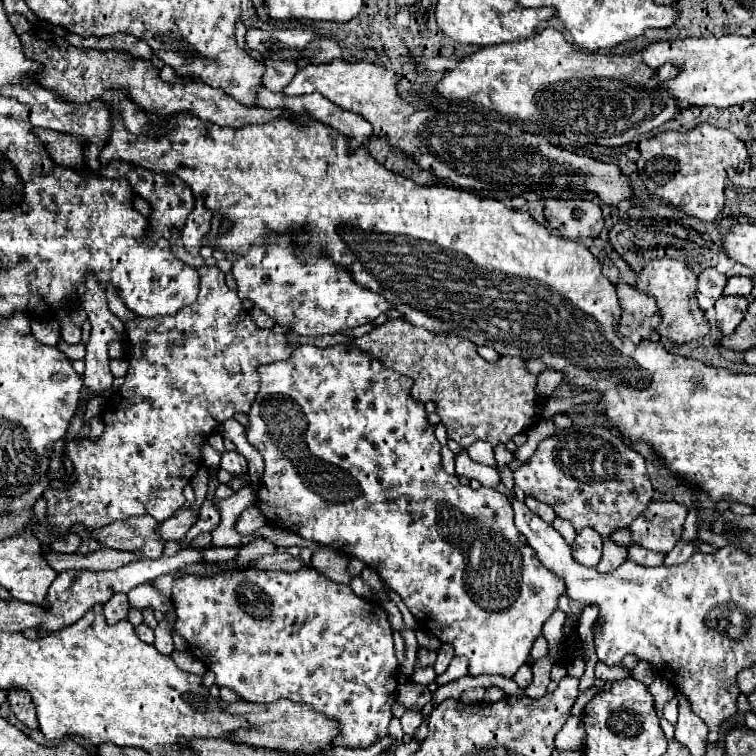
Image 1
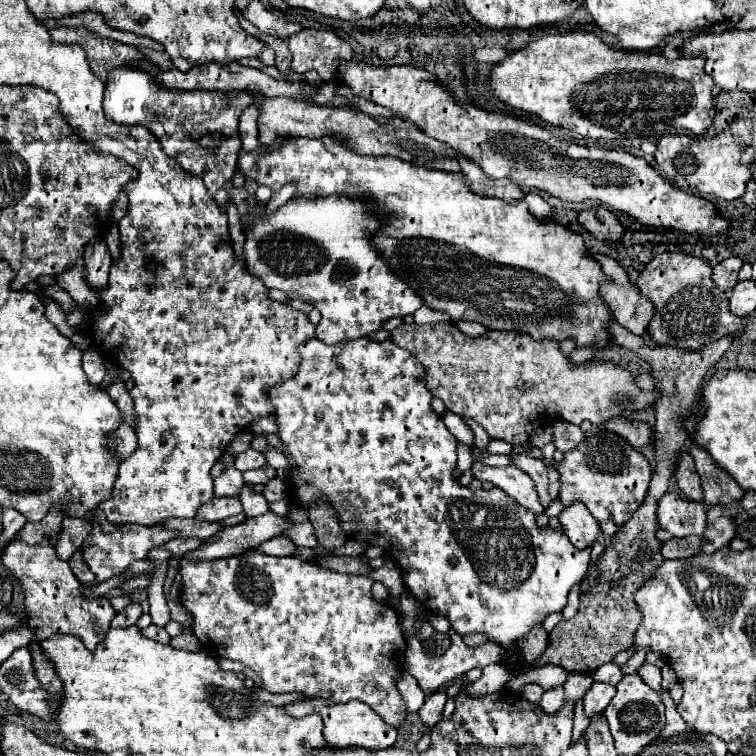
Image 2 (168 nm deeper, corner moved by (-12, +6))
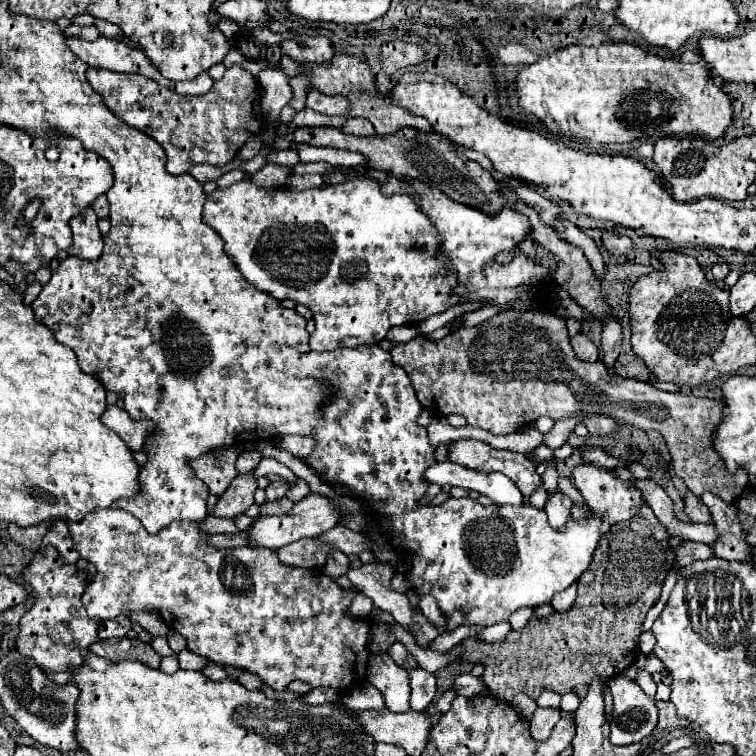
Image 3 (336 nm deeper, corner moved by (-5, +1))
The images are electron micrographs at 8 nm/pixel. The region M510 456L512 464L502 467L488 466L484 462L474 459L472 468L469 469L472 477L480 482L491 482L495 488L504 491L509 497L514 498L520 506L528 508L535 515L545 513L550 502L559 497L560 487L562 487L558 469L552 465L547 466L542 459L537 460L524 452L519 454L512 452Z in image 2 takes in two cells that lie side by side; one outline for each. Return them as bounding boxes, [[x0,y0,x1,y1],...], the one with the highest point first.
[[510,452,562,508],[469,459,545,515]]

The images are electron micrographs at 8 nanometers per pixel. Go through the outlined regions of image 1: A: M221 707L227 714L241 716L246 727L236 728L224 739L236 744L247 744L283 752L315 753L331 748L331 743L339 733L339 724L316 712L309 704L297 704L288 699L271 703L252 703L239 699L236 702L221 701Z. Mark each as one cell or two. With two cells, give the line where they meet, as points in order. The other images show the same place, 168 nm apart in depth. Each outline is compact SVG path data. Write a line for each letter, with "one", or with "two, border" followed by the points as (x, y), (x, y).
A: one

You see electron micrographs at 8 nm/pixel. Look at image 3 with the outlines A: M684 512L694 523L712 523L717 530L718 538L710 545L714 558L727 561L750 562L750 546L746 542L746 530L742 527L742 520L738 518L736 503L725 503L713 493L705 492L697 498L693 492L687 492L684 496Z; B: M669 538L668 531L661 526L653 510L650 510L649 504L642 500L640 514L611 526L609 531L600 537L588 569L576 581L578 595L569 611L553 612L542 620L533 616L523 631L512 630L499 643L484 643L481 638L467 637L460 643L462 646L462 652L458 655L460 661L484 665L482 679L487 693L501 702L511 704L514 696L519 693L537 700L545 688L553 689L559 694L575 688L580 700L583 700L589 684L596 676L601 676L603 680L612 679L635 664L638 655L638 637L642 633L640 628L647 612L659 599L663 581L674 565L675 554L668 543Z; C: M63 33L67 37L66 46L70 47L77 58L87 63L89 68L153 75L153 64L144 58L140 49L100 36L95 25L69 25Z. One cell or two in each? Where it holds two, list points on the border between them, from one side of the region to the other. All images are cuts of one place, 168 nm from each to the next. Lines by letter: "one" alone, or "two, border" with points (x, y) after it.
A: two, border (700, 497), (700, 500), (710, 513), (712, 522)
B: one
C: two, border (99, 35), (91, 41), (72, 35), (67, 37)

